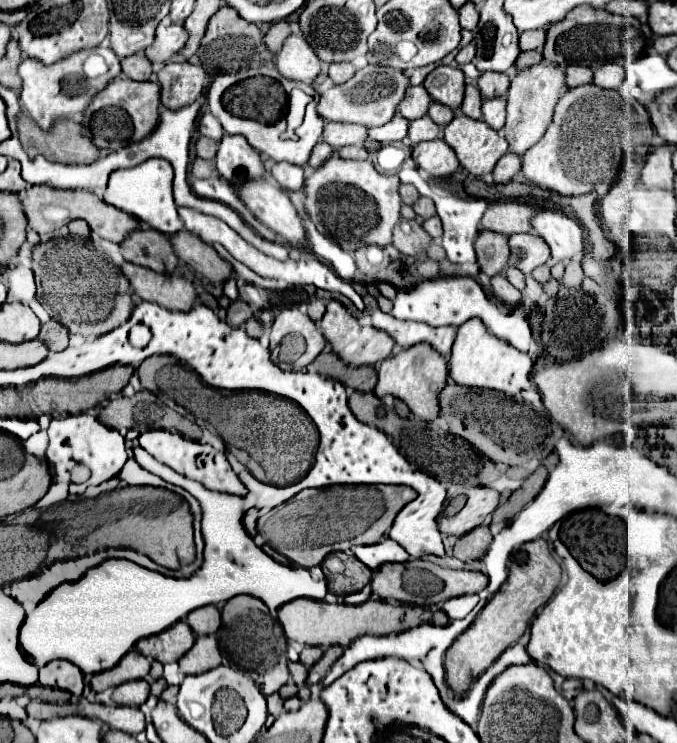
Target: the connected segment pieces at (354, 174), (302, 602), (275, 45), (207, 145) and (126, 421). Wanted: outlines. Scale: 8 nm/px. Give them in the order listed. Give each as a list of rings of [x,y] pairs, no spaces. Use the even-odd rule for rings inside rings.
[[[332,155],[304,181],[304,207],[312,223],[336,239],[344,251],[356,251],[366,245],[390,245],[394,225],[400,219],[400,179],[380,175],[370,161],[346,161]]]
[[[294,599],[278,609],[278,621],[284,629],[288,641],[298,641],[304,645],[330,647],[340,645],[348,647],[360,635],[390,635],[400,633],[422,623],[422,611],[416,607],[404,605],[388,605],[382,601],[366,601],[362,605],[342,605],[342,603],[326,603],[314,599]]]
[[[286,21],[272,23],[270,31],[264,35],[264,43],[266,43],[266,47],[268,47],[272,53],[278,53],[280,47],[282,47],[282,43],[284,43],[284,39],[286,39],[290,33],[292,33],[292,31],[290,31],[290,25],[288,25]]]
[[[198,137],[196,141],[196,157],[202,157],[202,159],[214,159],[218,151],[218,143],[208,139],[208,137]]]
[[[120,397],[120,399],[112,399],[108,401],[108,405],[102,409],[100,413],[100,421],[110,427],[110,429],[132,429],[136,425],[134,421],[134,403],[130,403],[128,397]]]

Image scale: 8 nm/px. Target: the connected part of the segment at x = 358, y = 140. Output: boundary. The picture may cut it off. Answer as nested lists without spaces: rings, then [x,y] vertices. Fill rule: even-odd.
[[[324,123],[322,141],[326,141],[334,151],[338,151],[344,145],[362,145],[366,141],[368,129],[364,125],[352,125],[352,123]]]

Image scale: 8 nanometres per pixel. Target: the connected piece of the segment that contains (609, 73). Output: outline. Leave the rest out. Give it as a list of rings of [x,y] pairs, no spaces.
[[[606,63],[594,71],[592,81],[602,89],[618,89],[624,81],[624,69],[618,63]]]

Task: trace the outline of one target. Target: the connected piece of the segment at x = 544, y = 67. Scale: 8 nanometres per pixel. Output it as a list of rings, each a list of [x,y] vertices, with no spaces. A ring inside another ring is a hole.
[[[538,63],[532,65],[526,71],[520,71],[508,89],[508,119],[502,129],[502,137],[510,145],[510,153],[524,155],[532,145],[540,141],[546,127],[552,121],[552,111],[560,99],[560,95],[566,91],[564,85],[564,65],[554,63]]]

